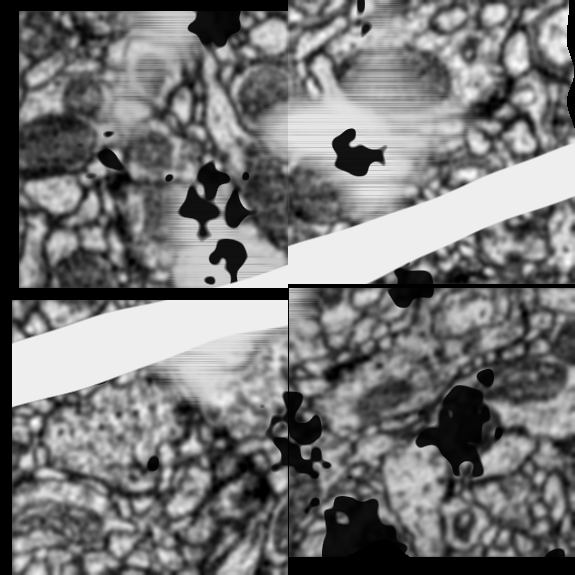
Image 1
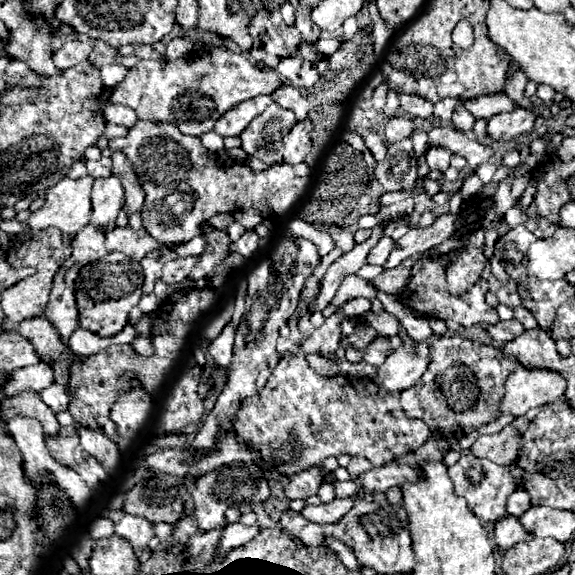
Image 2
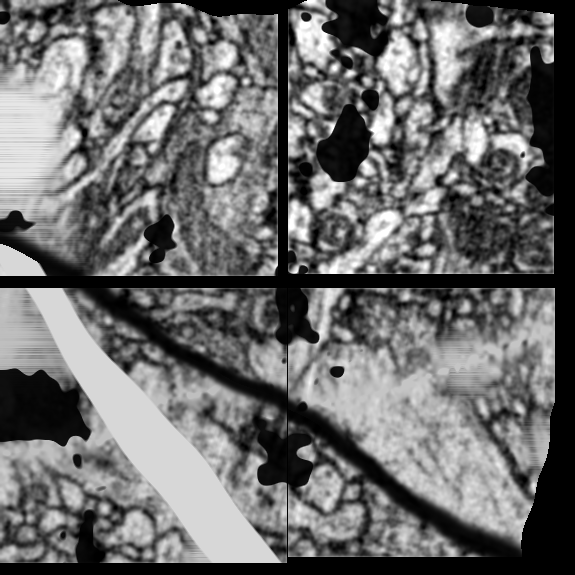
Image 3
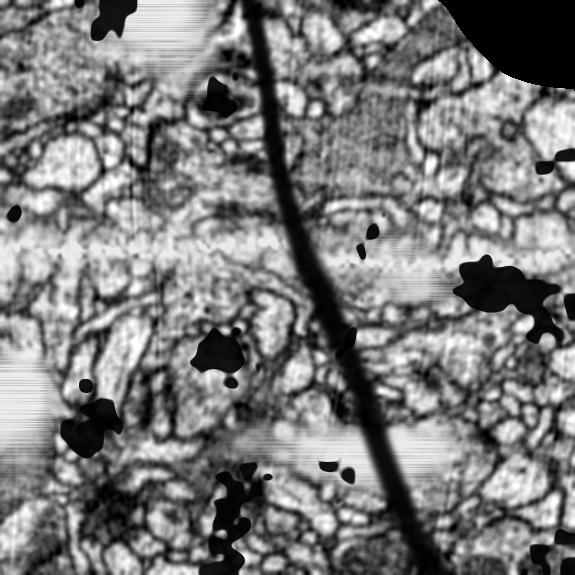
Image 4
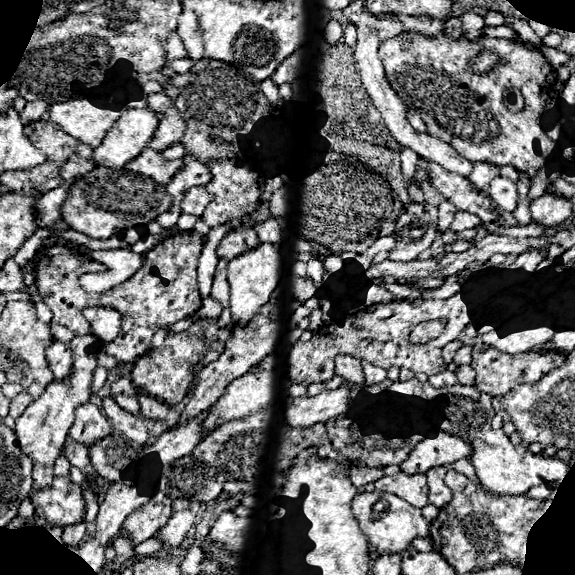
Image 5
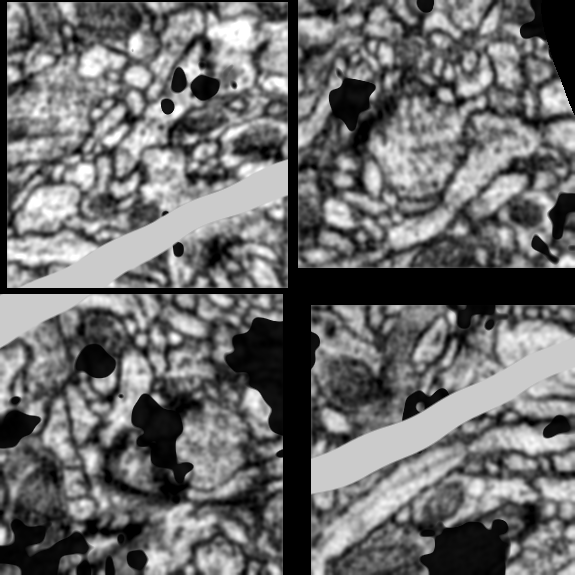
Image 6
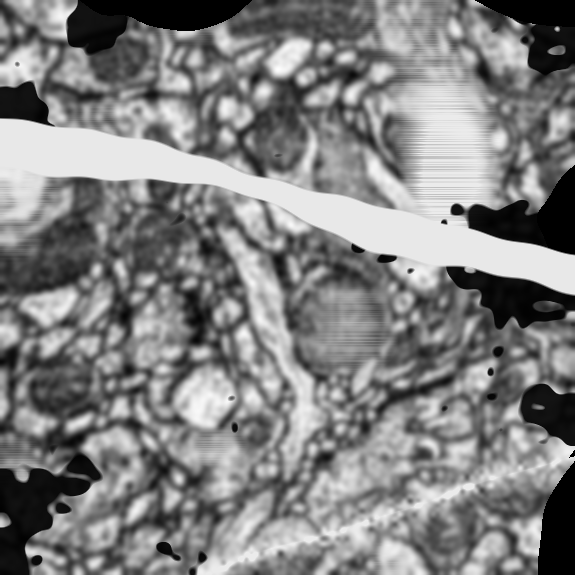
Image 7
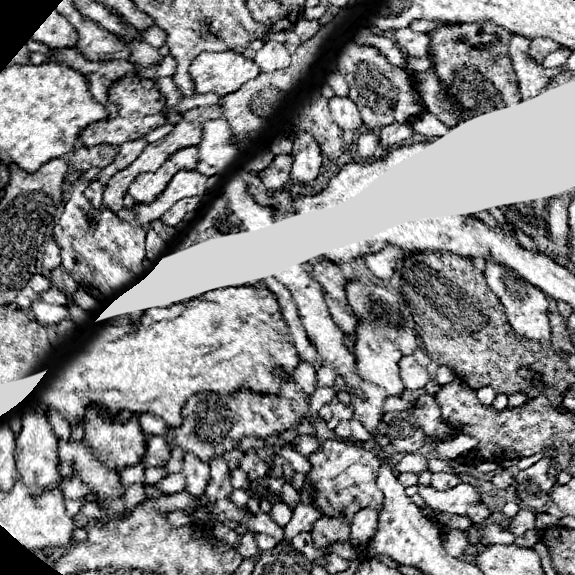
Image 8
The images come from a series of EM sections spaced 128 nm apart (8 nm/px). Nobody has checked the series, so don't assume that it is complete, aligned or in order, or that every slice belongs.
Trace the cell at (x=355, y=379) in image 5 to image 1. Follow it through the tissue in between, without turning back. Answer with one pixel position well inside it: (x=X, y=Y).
(x=541, y=393)

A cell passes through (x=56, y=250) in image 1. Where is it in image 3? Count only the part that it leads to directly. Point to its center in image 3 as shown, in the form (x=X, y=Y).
(x=138, y=528)

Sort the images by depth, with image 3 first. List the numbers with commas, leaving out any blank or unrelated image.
3, 8, 6, 4, 2, 5, 7, 1

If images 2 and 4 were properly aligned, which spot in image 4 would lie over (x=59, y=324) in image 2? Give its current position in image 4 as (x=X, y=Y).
(x=68, y=281)

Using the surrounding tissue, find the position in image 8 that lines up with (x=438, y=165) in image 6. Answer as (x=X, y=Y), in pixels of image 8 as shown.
(x=334, y=509)

